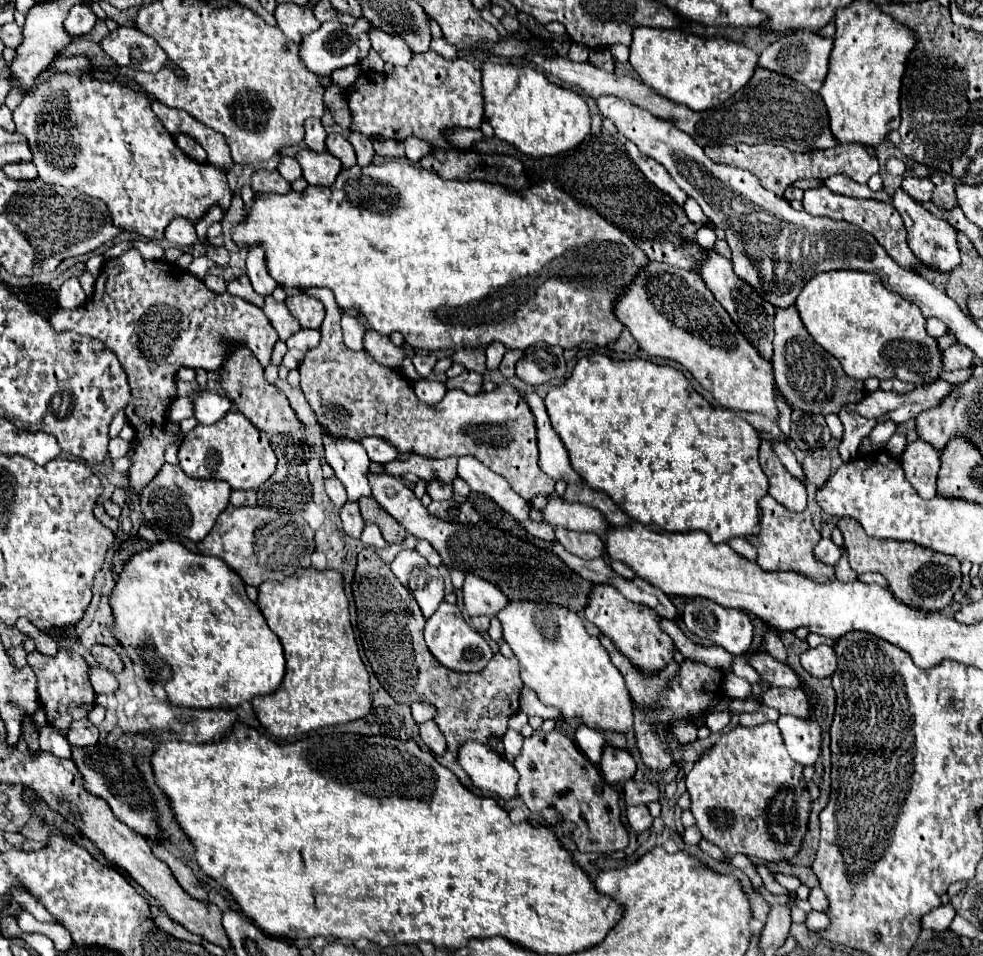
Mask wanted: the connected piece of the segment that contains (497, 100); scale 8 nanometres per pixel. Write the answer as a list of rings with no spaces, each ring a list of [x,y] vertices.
[[[483,62],[481,72],[483,72],[483,100],[485,100],[487,122],[493,126],[497,138],[517,146],[523,154],[529,154],[533,158],[555,156],[559,152],[575,148],[591,132],[591,114],[585,100],[573,90],[565,90],[559,88],[557,84],[551,84],[541,72],[529,66],[495,64],[495,62]]]

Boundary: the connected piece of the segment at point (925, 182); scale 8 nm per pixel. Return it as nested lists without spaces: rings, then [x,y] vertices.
[[[905,178],[901,186],[905,192],[909,192],[909,196],[913,196],[919,202],[929,202],[931,189],[934,189],[934,184],[927,178]]]

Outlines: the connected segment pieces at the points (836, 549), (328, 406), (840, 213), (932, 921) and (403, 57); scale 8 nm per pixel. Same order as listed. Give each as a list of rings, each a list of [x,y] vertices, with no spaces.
[[[821,538],[821,542],[817,544],[815,554],[823,556],[825,562],[833,564],[833,554],[847,554],[847,548],[845,546],[837,546],[831,538]]]
[[[309,288],[303,294],[313,294],[327,310],[319,328],[321,342],[305,354],[299,374],[301,390],[317,414],[317,422],[329,434],[353,440],[379,436],[399,448],[399,452],[415,452],[429,458],[475,456],[495,474],[503,476],[523,500],[555,490],[555,480],[539,468],[535,416],[515,386],[503,384],[493,392],[475,396],[463,390],[451,390],[437,406],[425,406],[415,398],[411,384],[397,370],[377,364],[369,358],[369,352],[355,352],[343,344],[341,310],[329,288]]]
[[[819,186],[819,188],[809,188],[805,190],[805,196],[803,196],[803,206],[809,214],[813,216],[827,216],[827,218],[833,218],[833,220],[845,220],[845,222],[851,222],[855,226],[859,226],[861,230],[869,232],[875,236],[875,240],[889,252],[889,256],[893,256],[893,260],[907,268],[907,270],[915,270],[915,272],[921,272],[925,270],[927,266],[911,252],[909,244],[907,244],[907,230],[903,226],[903,218],[899,216],[899,212],[895,210],[893,204],[887,204],[887,202],[881,202],[881,200],[855,200],[855,198],[845,198],[841,194],[835,194],[831,190],[825,190],[825,186]]]
[[[945,904],[945,906],[939,906],[939,908],[931,910],[929,914],[925,914],[921,922],[923,922],[923,928],[935,930],[935,932],[945,932],[945,930],[949,930],[953,918],[955,918],[953,906]]]
[[[373,28],[371,38],[373,38],[373,50],[377,50],[387,64],[409,66],[413,58],[413,50],[407,46],[407,42],[399,34],[387,34]]]

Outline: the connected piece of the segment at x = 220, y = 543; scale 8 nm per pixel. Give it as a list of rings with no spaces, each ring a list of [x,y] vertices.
[[[291,504],[287,510],[255,506],[255,512],[257,514],[249,510],[247,514],[247,506],[231,506],[221,512],[211,532],[203,538],[201,544],[197,544],[199,552],[203,556],[225,560],[225,564],[235,570],[245,584],[251,584],[255,588],[267,580],[285,580],[299,568],[309,568],[315,542],[309,524],[301,516],[301,508],[297,508],[295,504]]]

